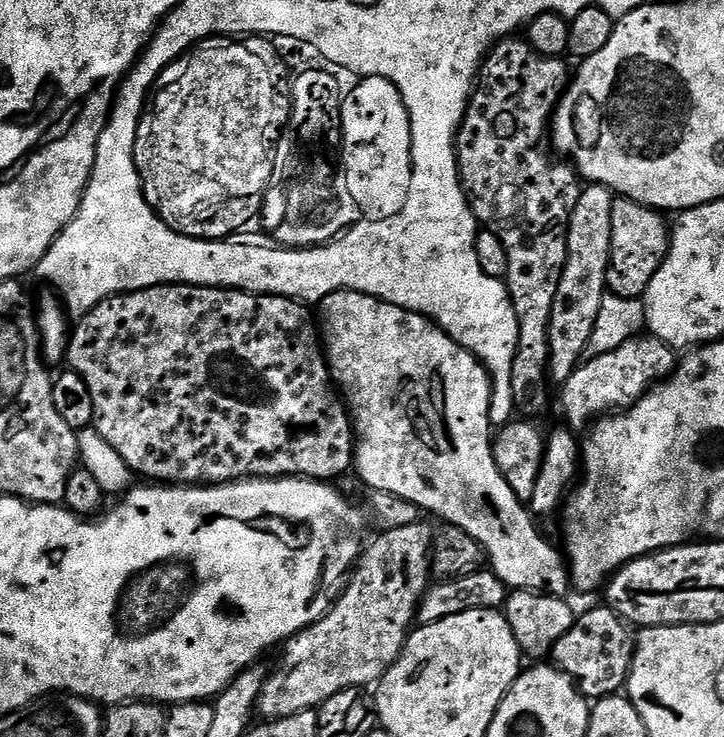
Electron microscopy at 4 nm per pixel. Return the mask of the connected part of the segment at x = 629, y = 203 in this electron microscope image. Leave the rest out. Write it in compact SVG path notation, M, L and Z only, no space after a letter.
M617 198L614 202L614 218L610 218L612 227L612 253L608 267L608 292L624 299L635 300L643 297L650 286L650 278L662 266L668 257L670 243L670 224L664 220L655 208L648 208L633 200Z

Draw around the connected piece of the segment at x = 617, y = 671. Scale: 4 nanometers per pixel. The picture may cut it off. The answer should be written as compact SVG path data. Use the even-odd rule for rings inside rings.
M601 606L577 615L570 630L566 630L566 634L562 634L553 646L550 660L561 672L575 680L583 696L595 702L603 696L617 695L627 685L635 653L633 629L612 609Z

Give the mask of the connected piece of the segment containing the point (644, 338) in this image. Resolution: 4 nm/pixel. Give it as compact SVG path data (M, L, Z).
M651 334L634 336L631 340L623 342L622 346L618 346L616 350L610 350L609 353L604 353L600 357L594 358L593 361L581 363L580 367L574 370L574 374L570 374L570 378L563 381L562 384L562 388L564 388L564 416L569 420L567 423L573 429L584 427L587 429L593 421L605 414L631 408L650 391L653 385L669 379L676 371L677 363L677 353Z

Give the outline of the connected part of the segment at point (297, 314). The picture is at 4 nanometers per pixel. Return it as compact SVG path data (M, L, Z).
M163 284L162 286L154 286L137 292L124 292L121 296L106 298L101 304L79 317L80 325L77 328L75 325L68 342L66 360L71 371L77 372L86 382L86 386L90 390L90 396L94 398L94 418L92 423L98 430L98 434L102 434L102 438L106 438L106 442L110 442L110 446L114 446L114 450L118 450L118 454L122 454L126 466L130 466L137 477L149 476L152 479L149 481L167 482L172 486L215 486L218 484L234 484L238 480L247 480L249 478L303 478L305 480L332 482L335 481L335 476L340 476L347 468L349 471L353 467L354 433L350 413L333 381L332 373L328 370L328 357L322 343L322 332L318 327L317 317L314 315L313 309L311 312L308 308L311 307L307 303L291 300L288 296L265 296L255 292L242 292L234 288L203 288L197 284Z

